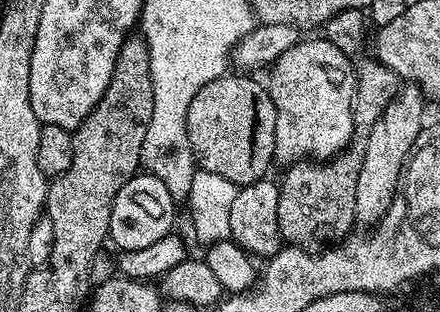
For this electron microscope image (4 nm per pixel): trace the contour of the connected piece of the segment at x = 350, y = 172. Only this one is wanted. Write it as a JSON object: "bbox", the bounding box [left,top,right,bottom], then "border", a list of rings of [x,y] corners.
{"bbox":[279,57,402,245],"border":[[[369,57],[355,67],[357,89],[353,93],[353,136],[345,150],[332,159],[306,161],[292,164],[279,179],[279,229],[281,238],[289,245],[328,244],[341,241],[354,230],[355,184],[359,181],[359,169],[363,169],[363,153],[367,153],[367,137],[375,129],[375,121],[391,105],[401,90],[402,80],[376,58]]]}

